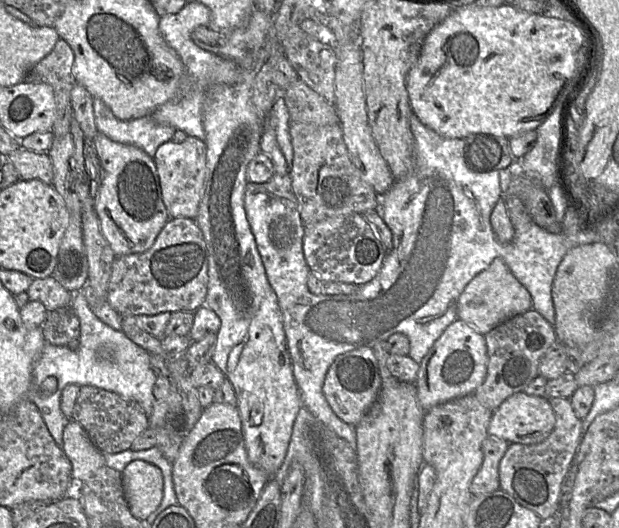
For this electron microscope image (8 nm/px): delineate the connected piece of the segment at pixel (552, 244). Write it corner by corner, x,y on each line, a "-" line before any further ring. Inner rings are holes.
413,113
410,118
410,127
415,140
415,159
414,159
414,169
411,174
403,179
395,180
392,187
385,193
379,196
379,208
378,213
384,219
388,227
392,231
393,235
393,248
391,251
387,252
385,260
383,262
382,268
378,274
368,283
363,285
357,285
357,289
352,294
338,294
338,295
314,295
307,287
307,278
310,273
310,268
306,263
304,253
303,253
303,237
304,237
304,223
299,211
299,205
293,191
280,190
272,182
268,181
265,183
250,183
248,182
245,187
244,192
244,207
246,212
246,217
250,226
250,229
254,235
257,249
262,259
266,275
269,284
273,288
278,305
282,313
283,327
286,335
286,342
288,350
290,353
293,374
295,382
299,388
300,397
302,401
301,409
299,410
292,427
291,438
289,441
288,449
285,458
276,472
276,474
271,477
274,478
280,485
283,484
286,479
288,472
292,465
301,465
304,470
305,461
305,426
307,422
307,410
312,413
317,419
323,422
326,426
331,428
340,438
346,440
351,447
357,447
356,439
356,429
355,426
351,426
343,422
330,408
324,394
323,394
323,383
330,365
333,363
335,358
340,354
346,353
362,347
372,347
374,344
380,341
386,341
394,333
403,333
406,335
410,341
409,356
418,364
422,361
423,357
428,353
431,347
434,345
436,340
442,335
443,331
457,319
457,308
458,301
461,293
467,286
467,284
479,273
487,269
495,258
502,258
506,263
507,267
515,278
528,290
532,298
532,309
537,311
546,321
548,321
552,326
555,323
555,308
552,298
552,284
556,275
557,268
561,263
564,255
568,249
578,246
585,245
594,242
600,242
601,236
598,231
587,231
579,230
574,237
571,238
572,243
569,243
564,235
552,234
547,232
545,229
541,228
536,223
532,222
530,227
525,232
515,232
513,240
509,243
501,243
497,240
496,235
493,231
490,216
496,203
503,197
500,188
500,173
499,171
490,171
486,173
480,173
470,169
466,163
465,159
465,140
464,139
452,139
440,136
438,133
433,131
424,125
419,118

